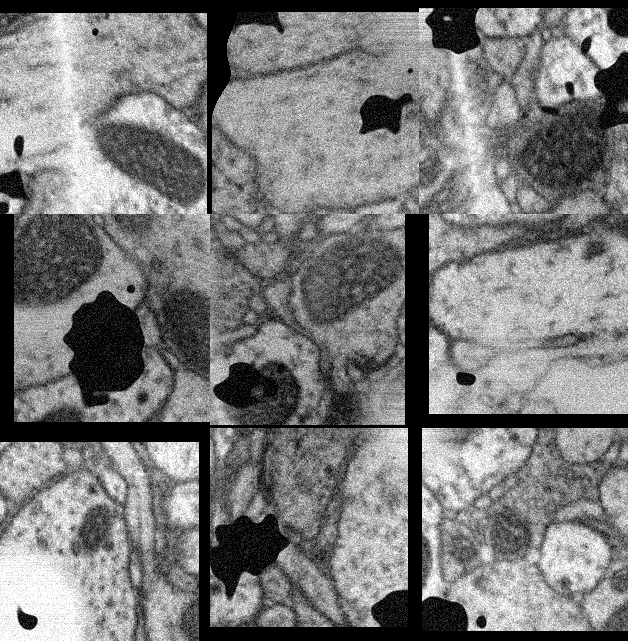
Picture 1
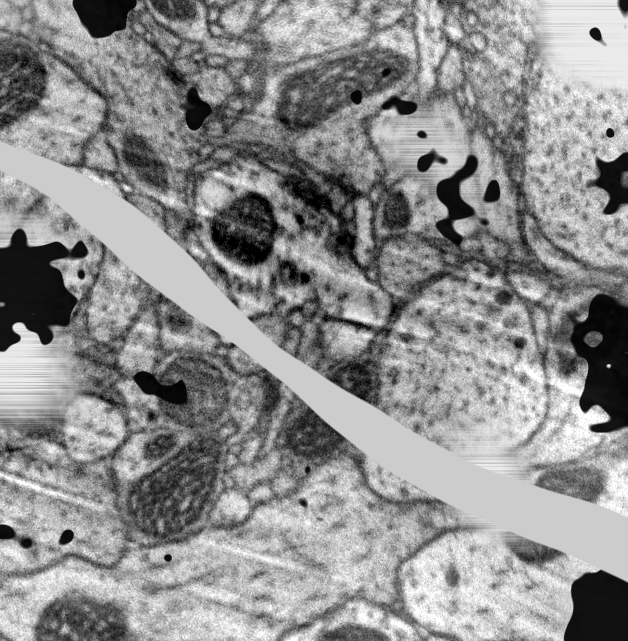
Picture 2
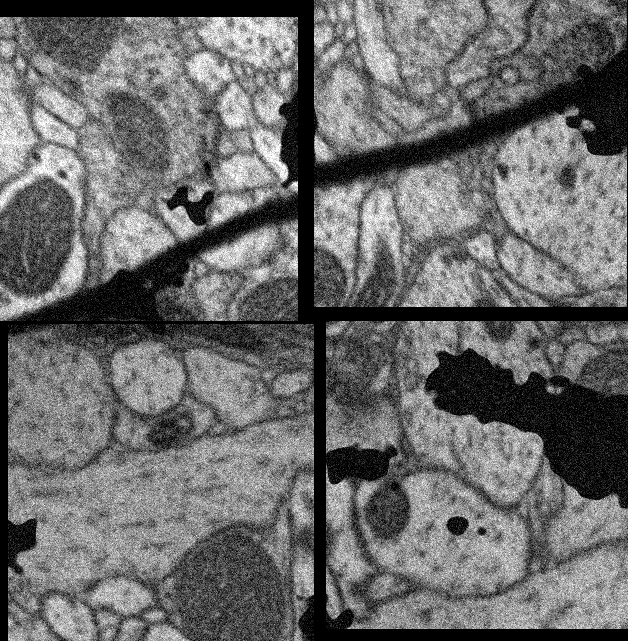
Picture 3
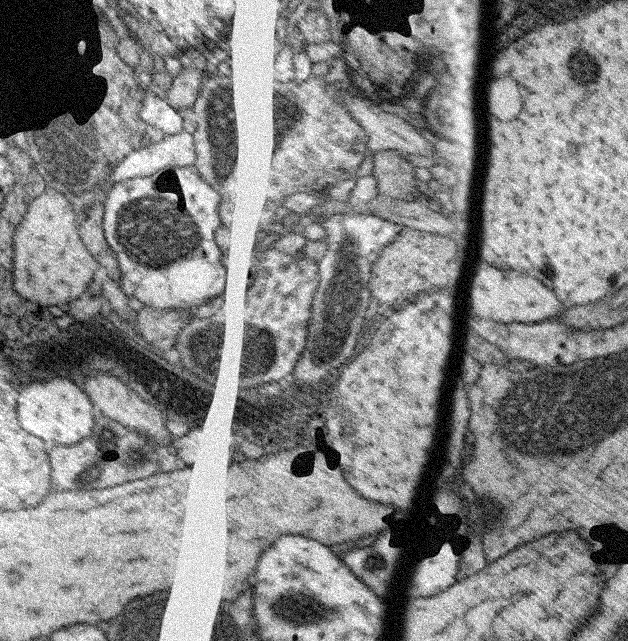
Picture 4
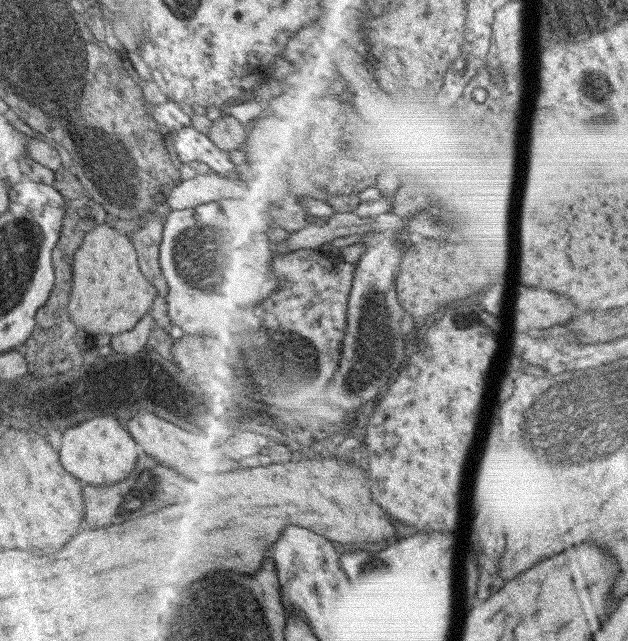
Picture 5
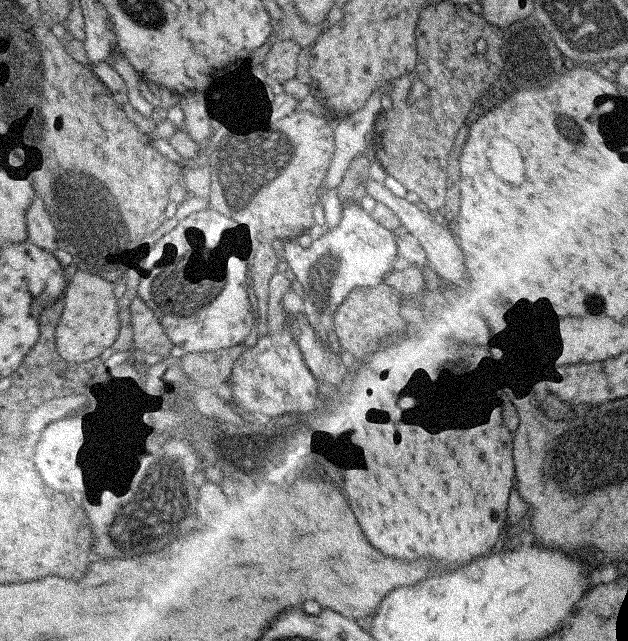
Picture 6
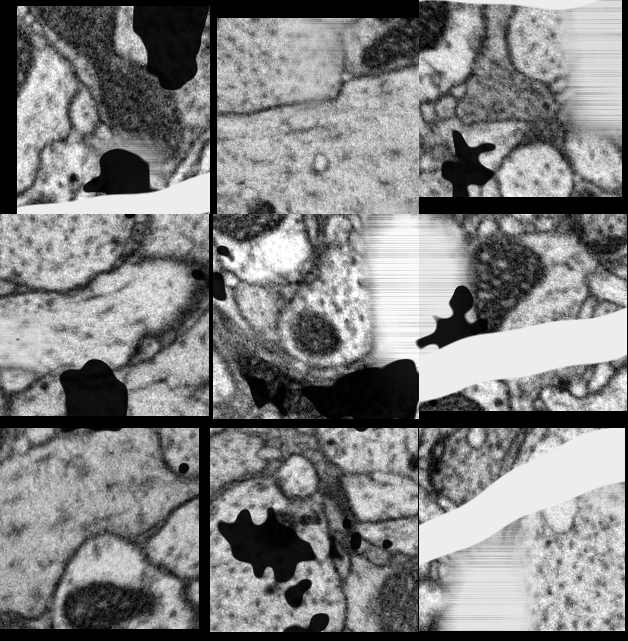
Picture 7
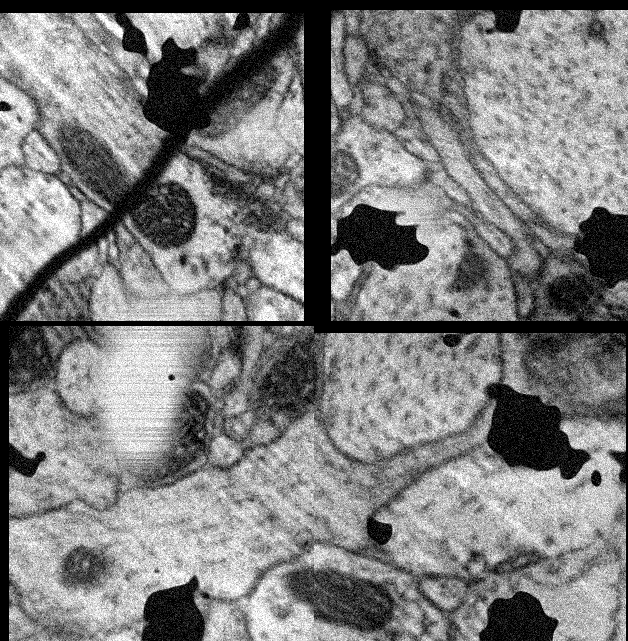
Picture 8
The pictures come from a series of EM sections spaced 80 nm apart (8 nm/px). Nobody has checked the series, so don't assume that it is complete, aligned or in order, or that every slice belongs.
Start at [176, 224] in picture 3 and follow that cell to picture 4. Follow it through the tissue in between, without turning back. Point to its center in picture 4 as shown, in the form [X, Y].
[94, 226]

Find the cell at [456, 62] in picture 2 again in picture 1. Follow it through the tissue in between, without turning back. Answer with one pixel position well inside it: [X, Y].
[247, 480]

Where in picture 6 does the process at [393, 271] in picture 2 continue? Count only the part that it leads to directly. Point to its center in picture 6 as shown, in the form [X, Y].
[368, 314]

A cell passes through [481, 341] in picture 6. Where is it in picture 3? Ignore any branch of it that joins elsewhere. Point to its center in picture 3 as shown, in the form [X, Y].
[481, 250]

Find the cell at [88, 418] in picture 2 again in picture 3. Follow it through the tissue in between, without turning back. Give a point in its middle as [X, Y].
[149, 376]

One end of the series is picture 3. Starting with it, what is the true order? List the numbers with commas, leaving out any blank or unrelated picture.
3, 5, 4, 7, 6, 1, 8, 2

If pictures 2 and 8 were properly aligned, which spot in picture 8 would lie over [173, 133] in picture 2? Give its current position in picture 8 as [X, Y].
[134, 151]

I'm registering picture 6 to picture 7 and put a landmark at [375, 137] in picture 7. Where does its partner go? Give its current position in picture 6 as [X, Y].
[119, 618]

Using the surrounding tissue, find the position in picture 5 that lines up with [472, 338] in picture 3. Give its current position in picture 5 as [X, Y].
[466, 403]

